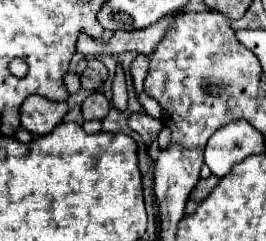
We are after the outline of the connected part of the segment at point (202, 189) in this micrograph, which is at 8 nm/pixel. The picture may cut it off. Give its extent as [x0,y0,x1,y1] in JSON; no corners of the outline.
[185,175,219,215]

